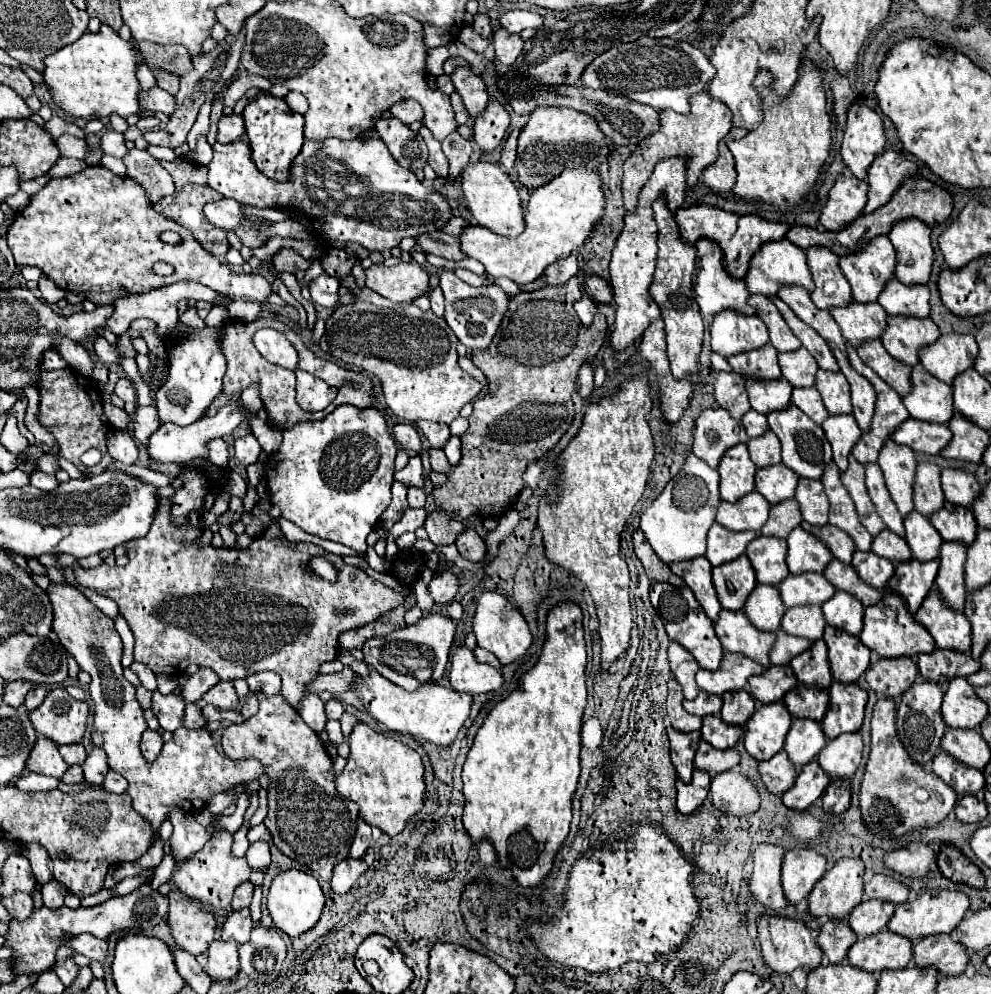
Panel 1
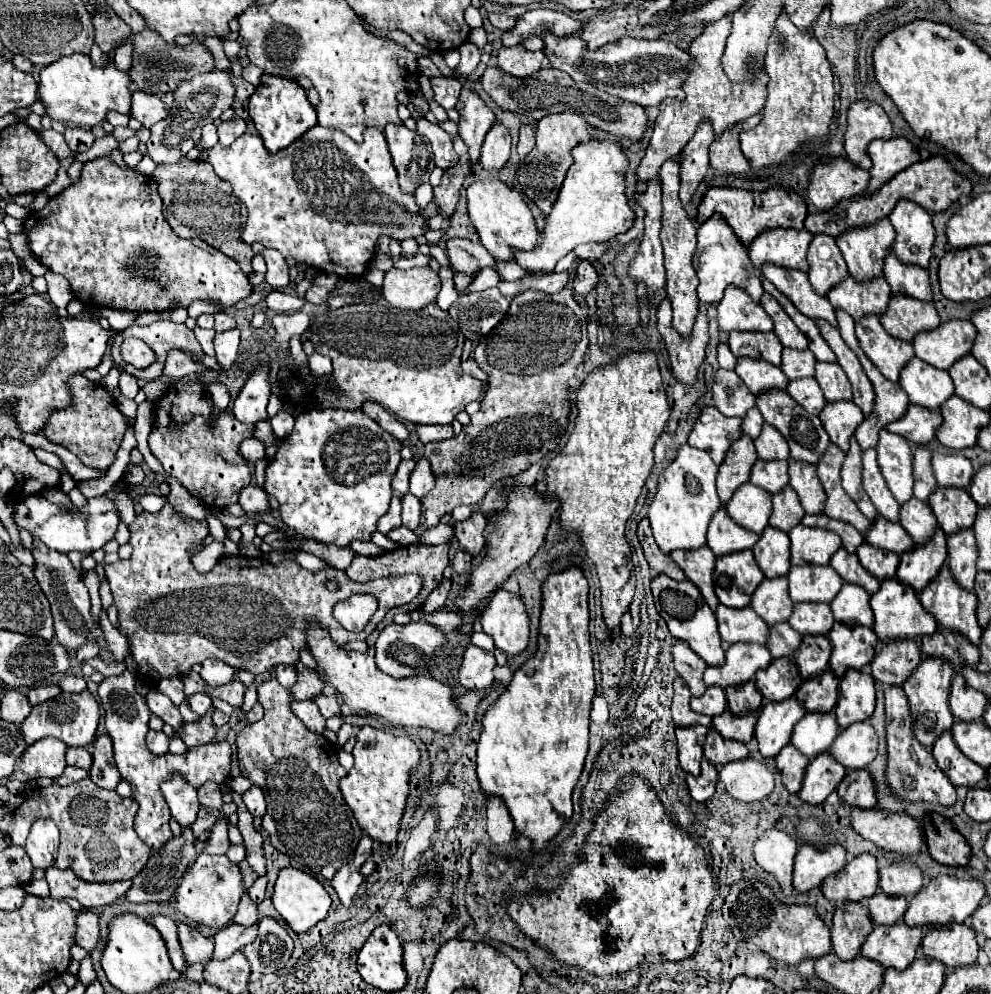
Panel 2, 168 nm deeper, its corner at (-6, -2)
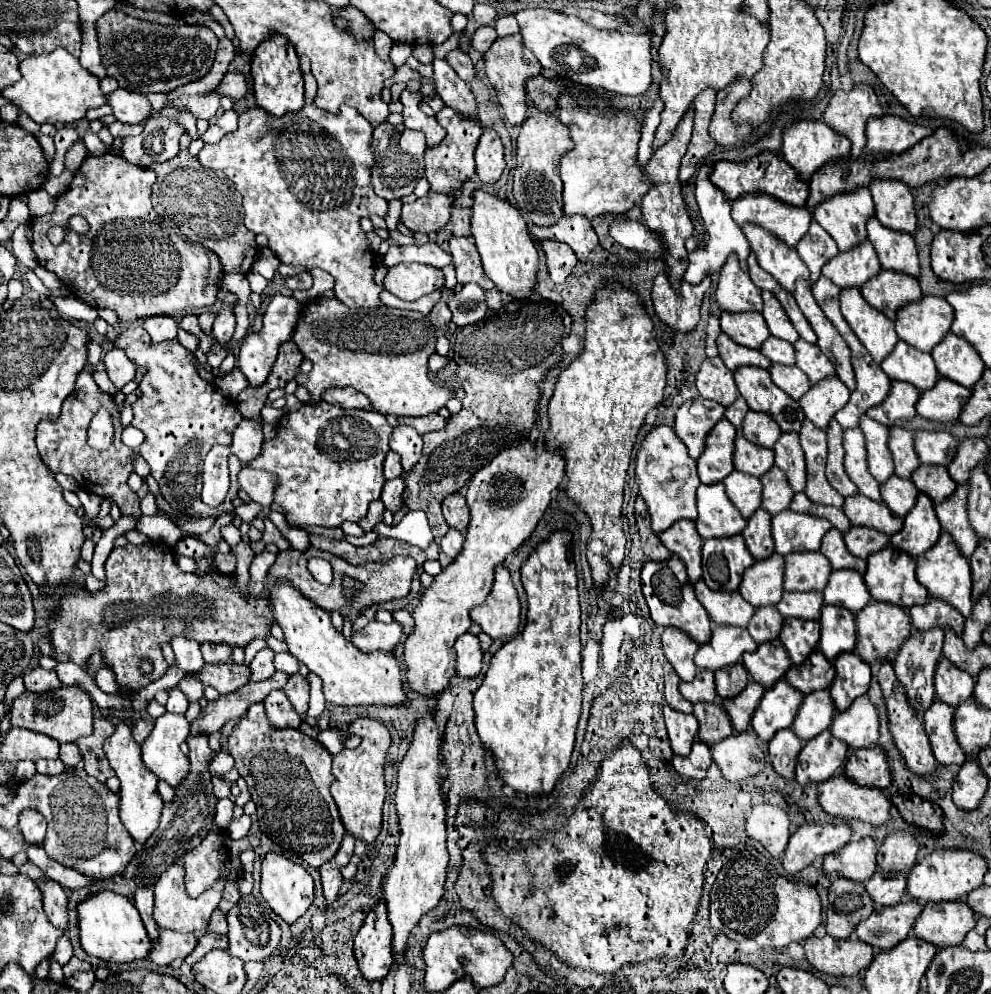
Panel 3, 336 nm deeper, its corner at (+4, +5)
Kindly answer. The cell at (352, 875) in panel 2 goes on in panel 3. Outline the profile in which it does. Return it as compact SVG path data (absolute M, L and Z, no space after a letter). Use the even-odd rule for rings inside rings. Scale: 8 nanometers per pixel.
M325 863L323 867L319 867L319 873L321 873L321 883L323 883L323 897L331 903L337 899L339 887L343 883L339 867L335 867L333 863Z

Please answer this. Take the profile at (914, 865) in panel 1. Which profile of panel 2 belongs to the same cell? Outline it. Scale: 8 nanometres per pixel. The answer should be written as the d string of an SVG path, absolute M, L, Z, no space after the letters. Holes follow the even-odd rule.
M853 808L853 828L865 840L877 844L885 852L897 852L901 856L917 856L925 844L921 826L911 816L883 814L879 810Z

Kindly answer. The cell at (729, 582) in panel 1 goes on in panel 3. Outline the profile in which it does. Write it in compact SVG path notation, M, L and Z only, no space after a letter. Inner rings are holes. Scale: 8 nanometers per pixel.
M741 535L707 539L703 543L703 579L709 589L737 591L743 571L753 561Z

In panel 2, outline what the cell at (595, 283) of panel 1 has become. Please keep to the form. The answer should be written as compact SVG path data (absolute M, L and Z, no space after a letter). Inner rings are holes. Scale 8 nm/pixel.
M587 260L579 262L575 276L573 276L573 284L571 284L575 288L575 292L587 296L597 284L599 284L599 276L597 276L597 270L593 268L593 264Z

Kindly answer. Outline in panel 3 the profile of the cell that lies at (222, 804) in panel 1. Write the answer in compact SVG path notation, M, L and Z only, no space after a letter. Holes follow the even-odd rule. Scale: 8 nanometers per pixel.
M219 799L217 803L217 815L215 815L215 825L219 829L227 829L231 819L233 819L233 801L231 799Z

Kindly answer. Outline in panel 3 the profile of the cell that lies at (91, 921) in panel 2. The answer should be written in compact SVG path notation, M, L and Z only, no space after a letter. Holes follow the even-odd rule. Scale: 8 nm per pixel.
M41 877L35 883L37 883L39 891L43 893L43 909L49 917L49 921L55 927L67 929L67 891L59 883L55 883L47 877Z

